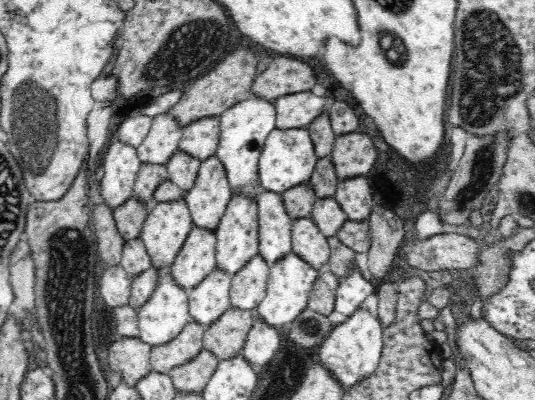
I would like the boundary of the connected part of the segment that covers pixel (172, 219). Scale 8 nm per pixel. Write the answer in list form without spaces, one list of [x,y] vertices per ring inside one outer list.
[[[184,198],[177,200],[177,202],[156,203],[148,212],[140,236],[140,240],[152,260],[152,267],[157,270],[170,267],[175,258],[182,252],[183,244],[194,227]]]

